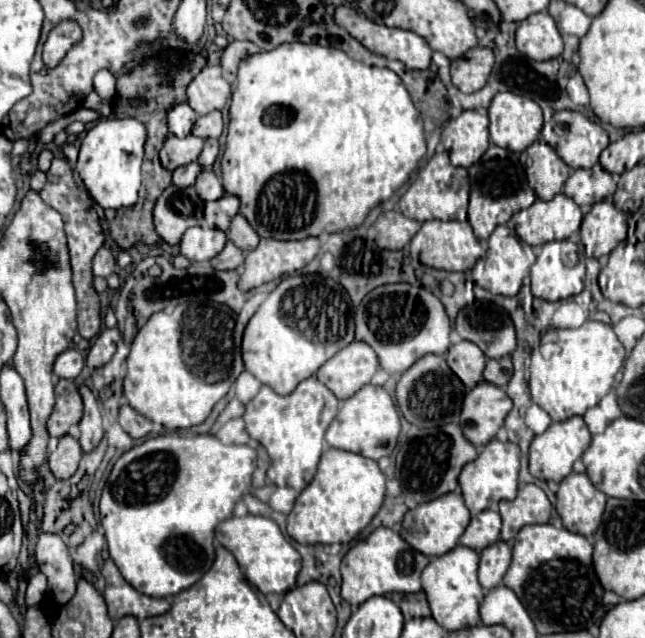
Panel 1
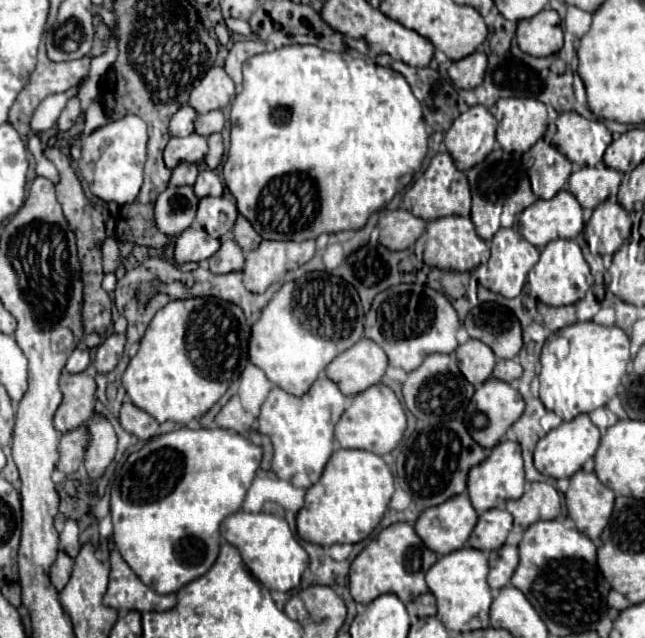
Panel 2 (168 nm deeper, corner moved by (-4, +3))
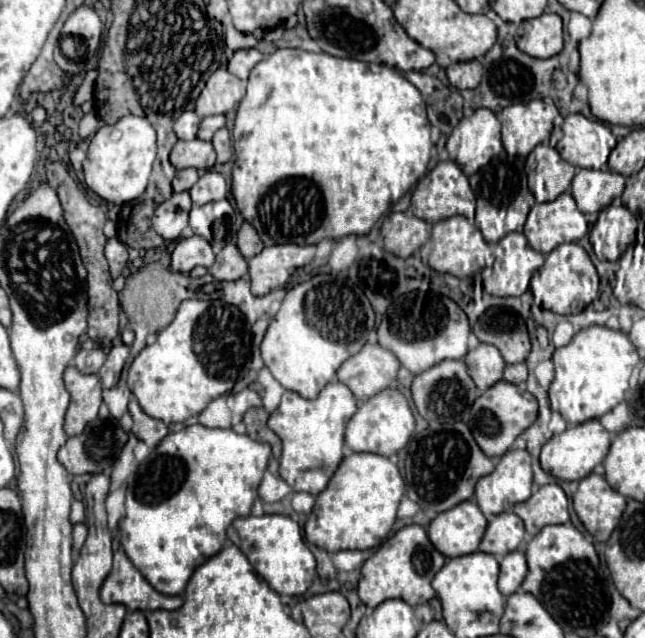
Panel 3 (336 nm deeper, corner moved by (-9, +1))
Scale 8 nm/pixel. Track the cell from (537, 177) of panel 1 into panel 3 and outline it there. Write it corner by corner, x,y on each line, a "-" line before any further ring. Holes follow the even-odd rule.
537,145
533,151
535,167
527,171
527,185
537,203
547,203
565,193
575,175
575,167
561,159
549,145

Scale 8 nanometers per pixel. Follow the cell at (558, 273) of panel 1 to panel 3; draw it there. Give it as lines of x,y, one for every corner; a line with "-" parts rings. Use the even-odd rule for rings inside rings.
563,243
545,255
545,265
541,267
539,275
545,283
543,307
559,315
581,313
597,297
599,291
599,275
595,271
595,265
591,263
587,251
577,243

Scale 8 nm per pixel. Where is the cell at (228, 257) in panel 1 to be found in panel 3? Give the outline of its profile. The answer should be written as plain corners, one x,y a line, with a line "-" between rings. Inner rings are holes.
229,243
217,257
211,267
211,275
217,281
237,281
247,275
247,261
241,257
235,243

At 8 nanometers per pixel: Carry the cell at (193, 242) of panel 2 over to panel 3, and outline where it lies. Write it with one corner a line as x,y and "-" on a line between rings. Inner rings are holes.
191,235
191,237
181,239
175,245
175,249
171,253
171,269
189,273
197,265
211,267
213,259
215,259
215,255
213,255
211,245
205,243
205,239
201,239
199,235

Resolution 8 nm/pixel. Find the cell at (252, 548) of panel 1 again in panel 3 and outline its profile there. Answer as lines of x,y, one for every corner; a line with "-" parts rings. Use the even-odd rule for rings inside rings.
261,515
235,519
227,531
233,545
237,545
249,559
253,569
279,595
303,595
315,577
315,557
303,541
301,527
287,515

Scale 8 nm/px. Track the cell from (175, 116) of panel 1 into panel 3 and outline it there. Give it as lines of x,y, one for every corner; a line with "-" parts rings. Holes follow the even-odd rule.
187,111
185,115
181,115
181,117
175,121
175,135
177,135
179,139
195,139
195,137
197,137
199,123
201,123
201,119
199,119
193,111

